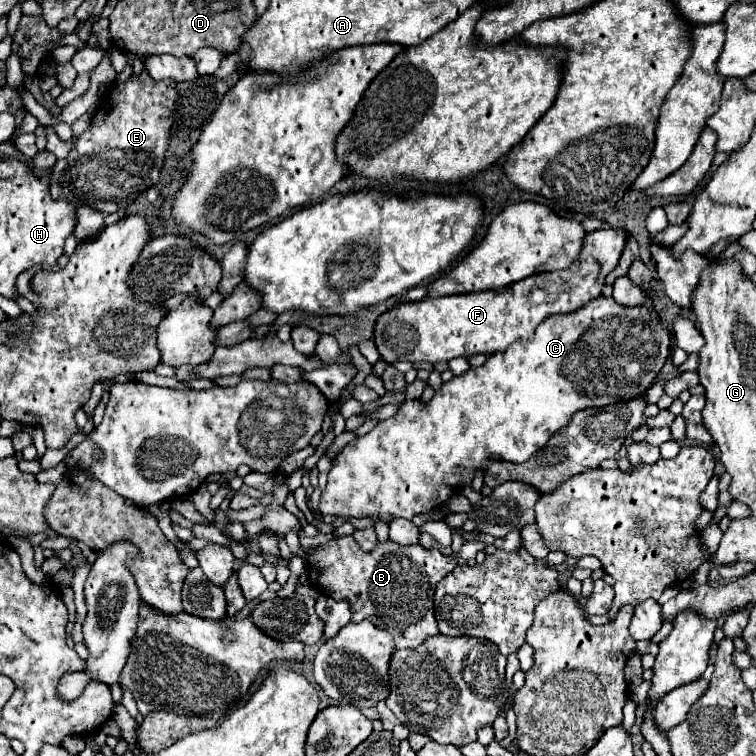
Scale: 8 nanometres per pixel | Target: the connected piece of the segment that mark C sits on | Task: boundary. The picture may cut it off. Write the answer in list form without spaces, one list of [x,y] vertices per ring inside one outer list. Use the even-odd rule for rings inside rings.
[[[600,296],[576,312],[550,316],[538,324],[532,340],[516,342],[506,352],[488,356],[482,366],[444,382],[430,402],[422,398],[406,400],[396,416],[380,420],[374,430],[346,444],[334,458],[328,486],[322,492],[320,512],[342,518],[394,514],[396,518],[412,520],[416,514],[436,510],[458,490],[472,484],[478,472],[484,474],[484,464],[492,456],[516,462],[528,460],[556,430],[566,426],[574,412],[644,394],[656,380],[668,354],[668,332],[644,306],[626,308],[616,304],[614,298]]]

